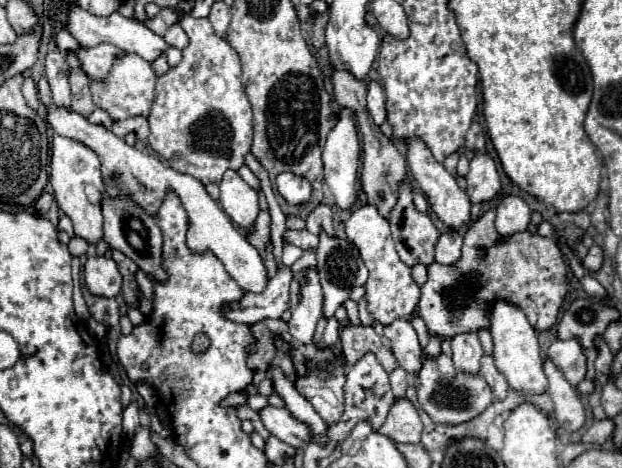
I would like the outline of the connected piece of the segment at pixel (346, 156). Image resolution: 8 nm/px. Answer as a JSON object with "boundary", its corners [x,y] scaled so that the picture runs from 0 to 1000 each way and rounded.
{"boundary":[[[556,229],[547,233],[543,259],[527,284],[527,301],[518,323],[521,382],[547,447],[563,447],[563,438],[572,429],[572,370],[576,370],[576,348],[579,348],[579,310],[576,310],[576,280],[572,280],[566,241],[569,241],[566,233],[556,233]]]}

